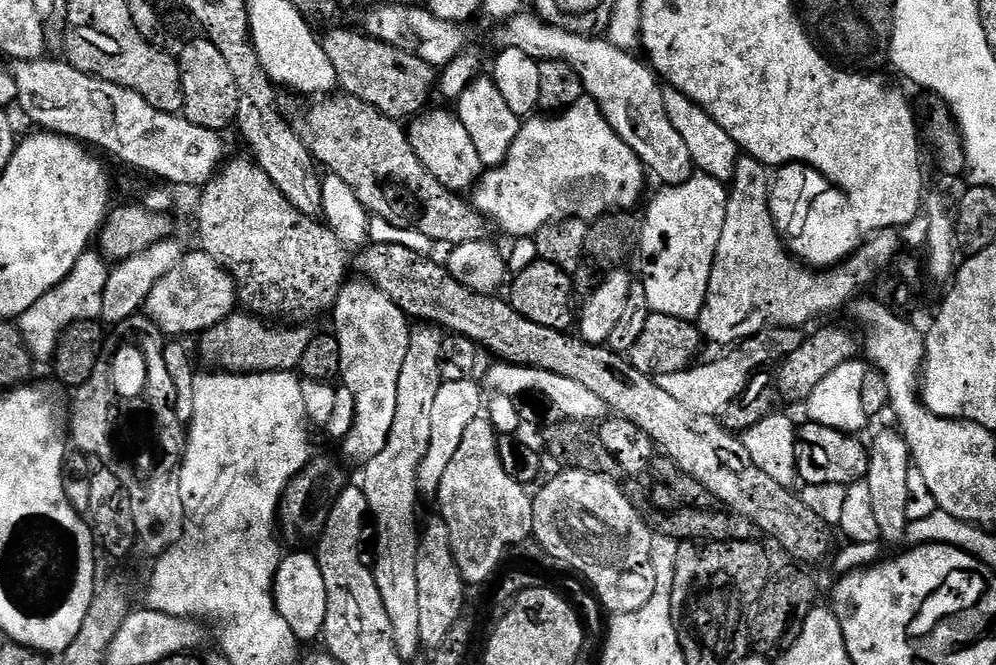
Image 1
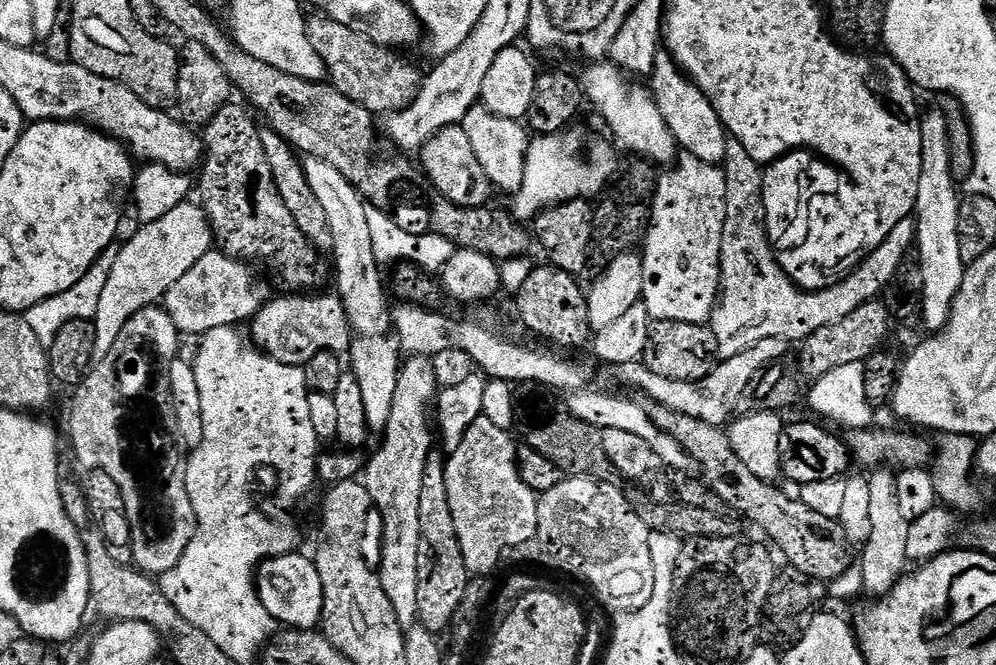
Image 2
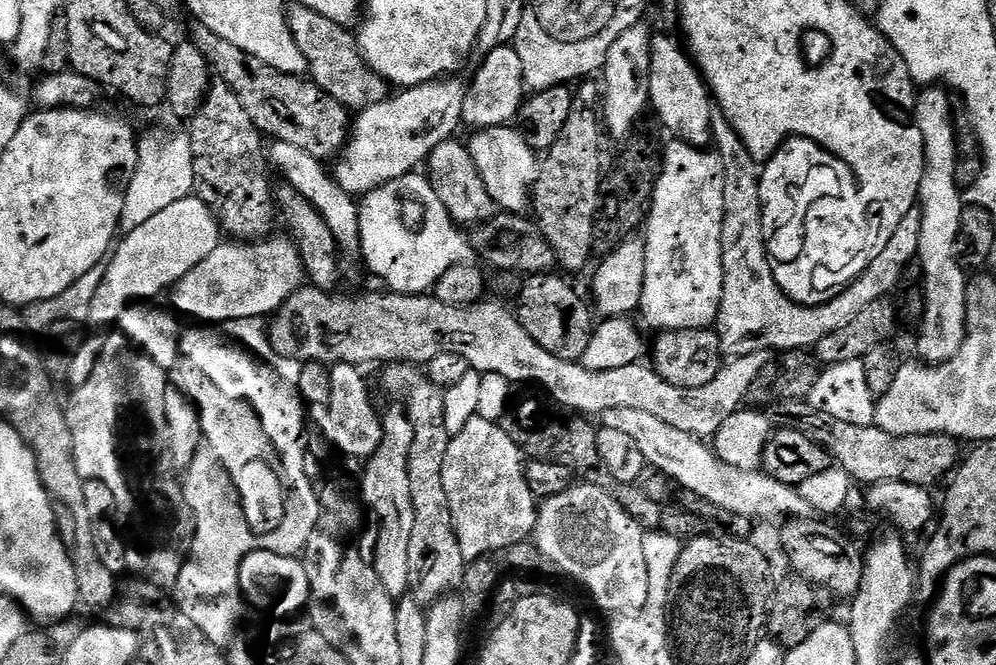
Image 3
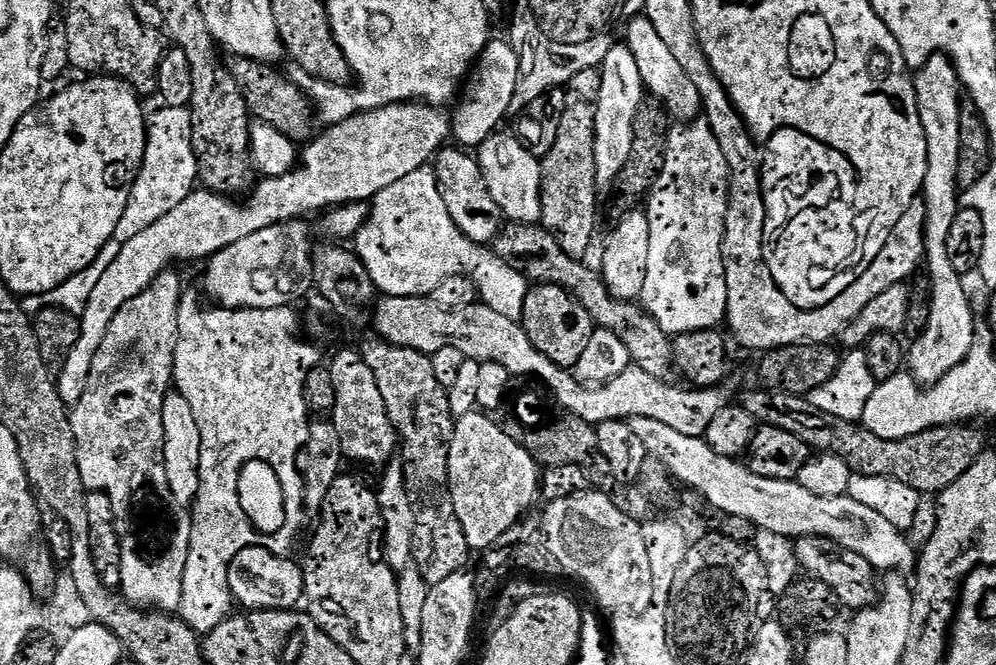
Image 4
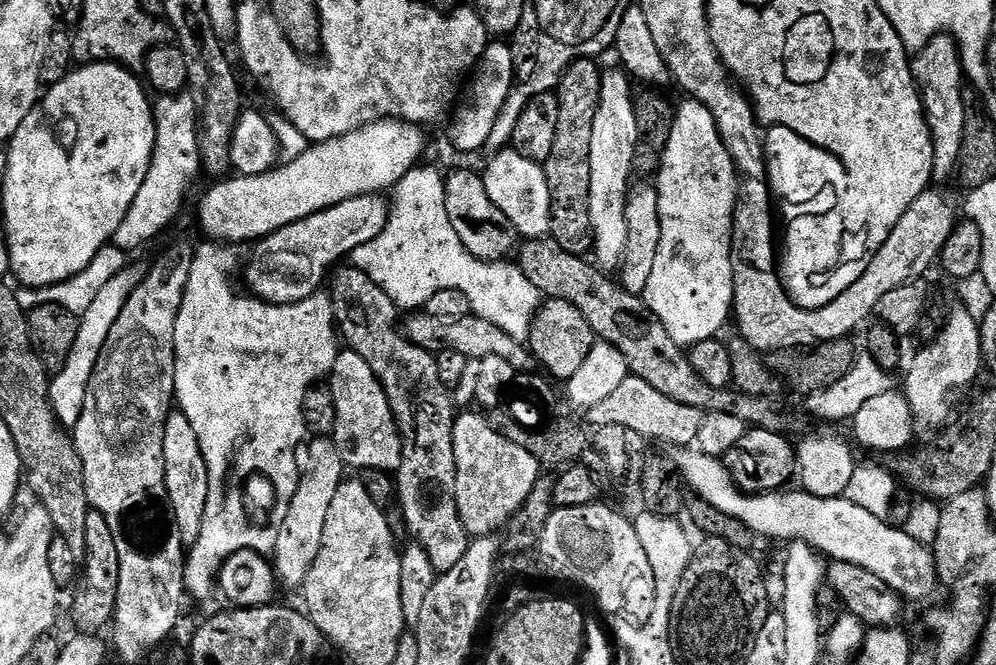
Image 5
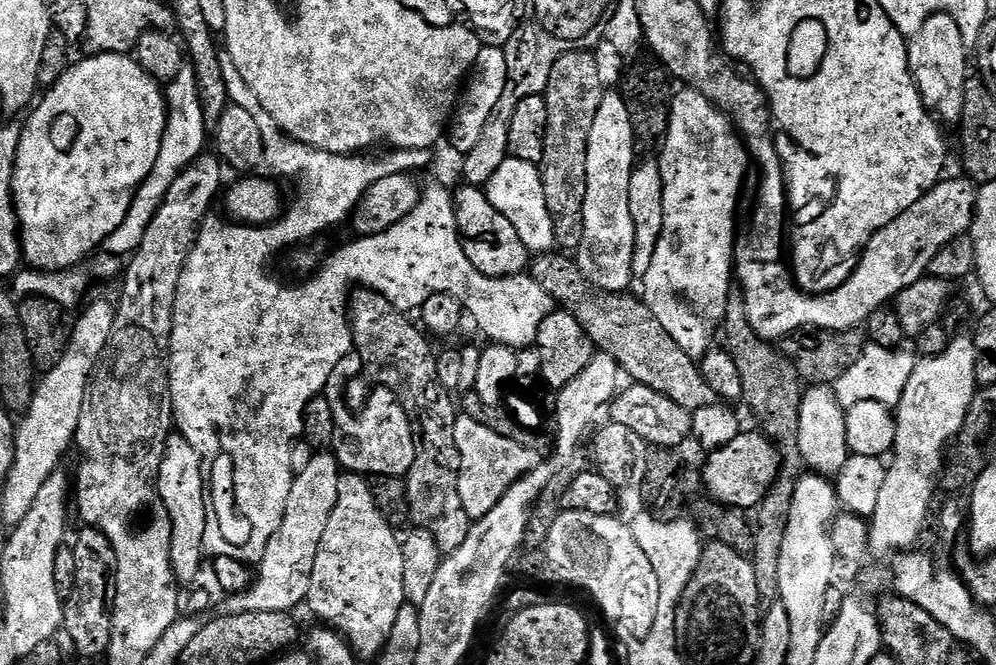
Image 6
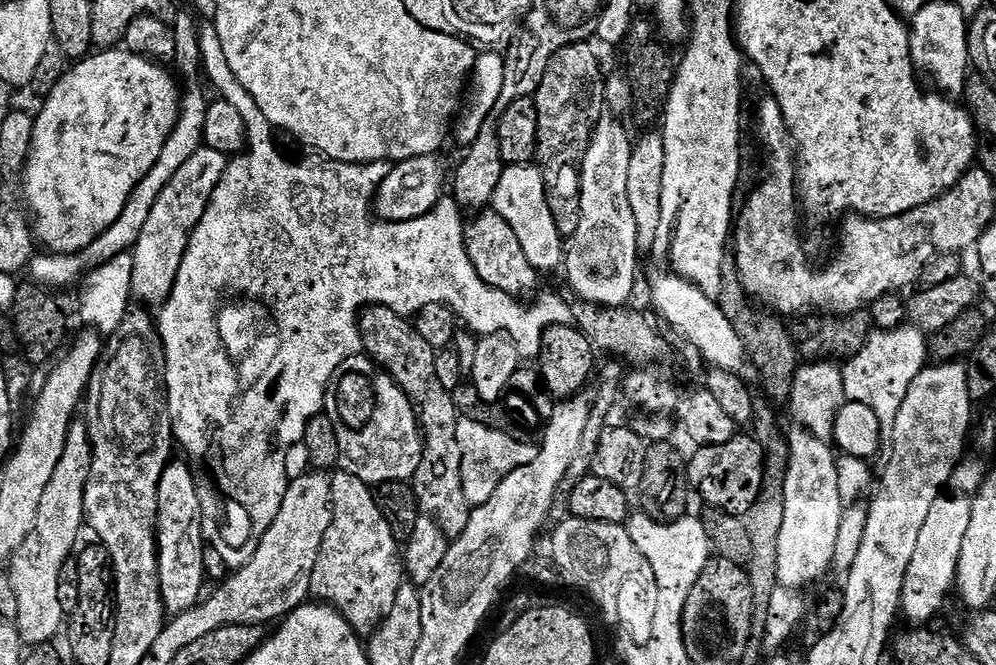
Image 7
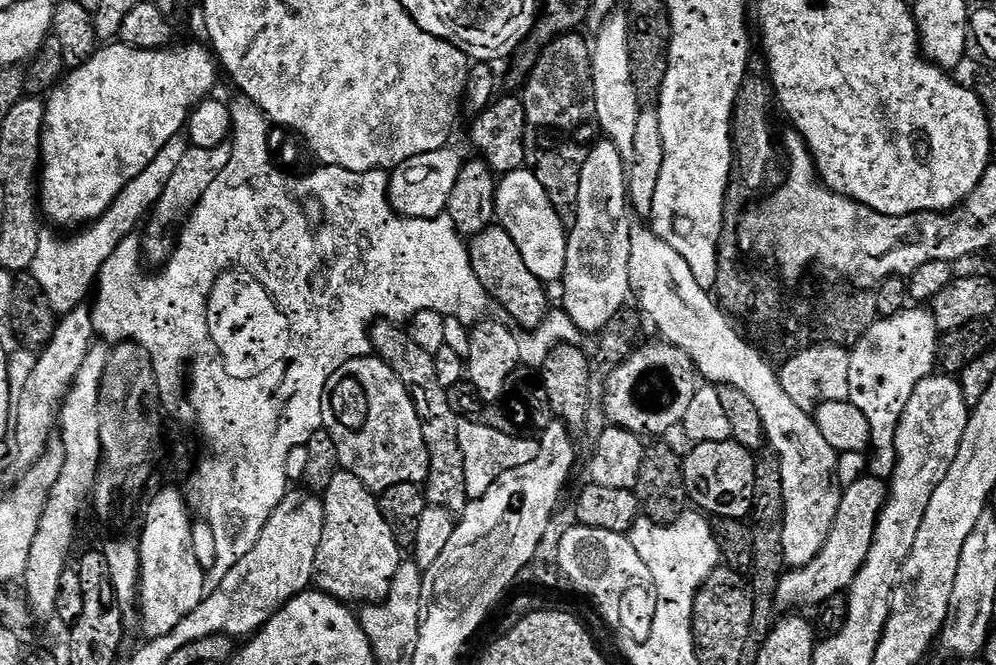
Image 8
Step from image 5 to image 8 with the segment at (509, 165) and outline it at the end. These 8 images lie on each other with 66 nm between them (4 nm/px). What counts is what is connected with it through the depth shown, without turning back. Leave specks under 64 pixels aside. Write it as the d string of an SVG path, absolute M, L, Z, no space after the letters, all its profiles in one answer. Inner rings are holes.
M523 167L517 172L505 172L499 177L496 185L496 218L499 227L504 228L510 238L514 238L514 246L518 246L534 278L546 286L552 286L555 280L556 283L563 281L569 229L558 210L554 210L550 194L542 190L542 182L538 182L535 172Z

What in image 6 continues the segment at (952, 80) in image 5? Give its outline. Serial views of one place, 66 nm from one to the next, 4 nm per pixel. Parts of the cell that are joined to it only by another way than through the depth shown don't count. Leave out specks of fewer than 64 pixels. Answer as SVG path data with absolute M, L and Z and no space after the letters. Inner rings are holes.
M945 12L934 14L922 30L908 40L908 65L912 81L928 111L945 125L959 125L962 118L962 94L970 75L968 52L970 56L969 45L964 43L958 22L954 22L954 18Z

